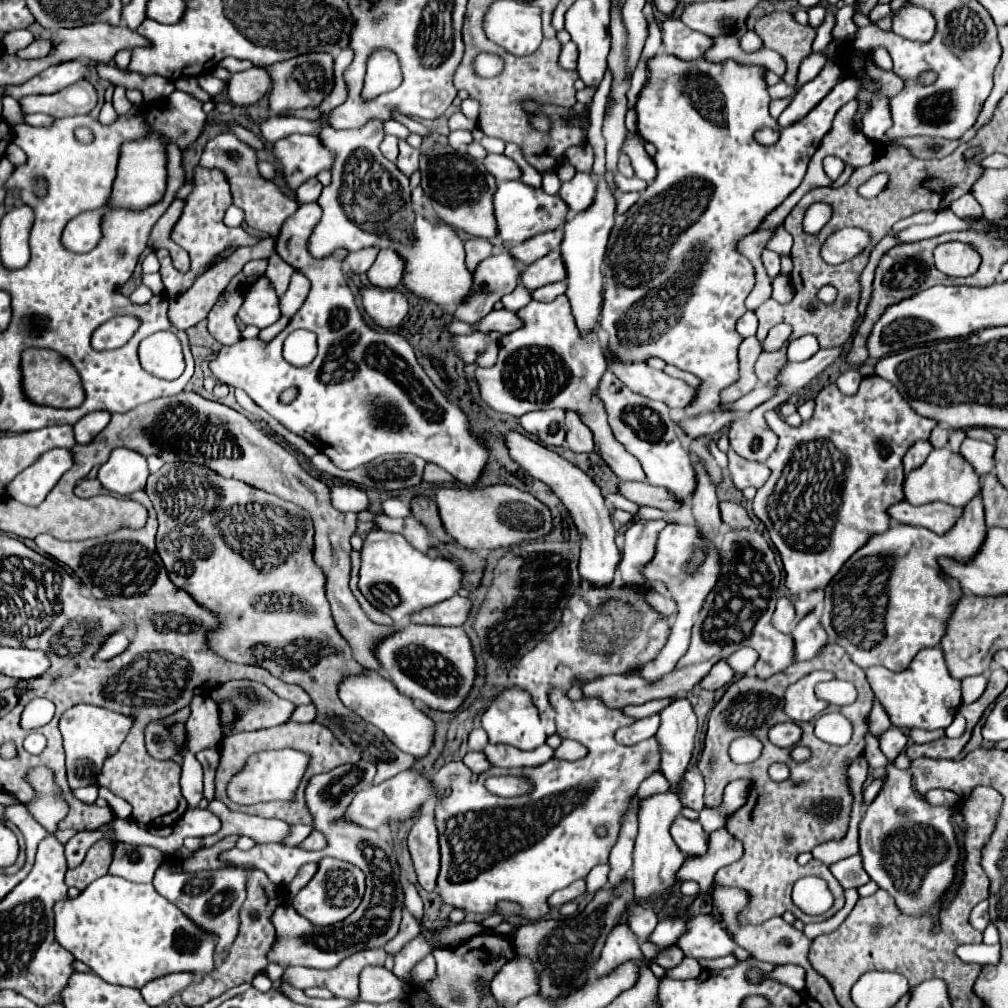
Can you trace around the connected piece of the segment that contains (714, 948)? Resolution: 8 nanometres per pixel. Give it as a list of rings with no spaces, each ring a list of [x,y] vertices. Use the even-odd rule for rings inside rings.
[[[696,914],[688,918],[686,932],[678,938],[678,946],[686,956],[696,960],[728,954],[734,954],[739,960],[750,958],[750,954],[746,954],[746,950],[737,946],[722,926],[718,926],[712,914]]]

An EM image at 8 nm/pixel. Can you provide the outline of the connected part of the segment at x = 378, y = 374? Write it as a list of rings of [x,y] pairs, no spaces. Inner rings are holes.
[[[302,204],[296,214],[282,224],[282,230],[276,238],[278,256],[294,270],[302,270],[302,274],[306,274],[306,278],[310,280],[310,294],[304,306],[290,320],[290,324],[268,344],[262,344],[256,337],[254,340],[241,339],[236,344],[222,346],[214,360],[210,360],[208,364],[210,372],[228,386],[242,388],[262,410],[274,416],[282,426],[290,428],[290,432],[306,438],[312,446],[316,446],[318,452],[326,454],[334,462],[334,466],[342,470],[354,470],[356,466],[372,462],[374,458],[384,454],[414,454],[424,458],[426,462],[442,466],[458,482],[472,486],[482,474],[488,460],[484,444],[470,434],[466,414],[458,406],[450,404],[428,378],[428,374],[416,360],[412,346],[400,334],[372,330],[362,320],[342,270],[342,260],[348,252],[338,250],[338,254],[326,260],[314,260],[308,254],[306,242],[320,216],[322,210],[318,204]],[[298,328],[312,330],[318,336],[318,356],[308,366],[292,366],[282,360],[282,344],[286,336]],[[288,388],[296,388],[298,394],[290,404],[282,404],[280,394]]]

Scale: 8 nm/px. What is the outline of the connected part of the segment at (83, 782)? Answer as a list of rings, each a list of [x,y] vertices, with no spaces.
[[[78,704],[62,714],[60,732],[64,738],[70,788],[96,784],[96,776],[102,770],[104,760],[120,748],[130,726],[132,726],[132,718],[116,714],[108,708],[96,708],[96,706],[86,706],[86,704]]]

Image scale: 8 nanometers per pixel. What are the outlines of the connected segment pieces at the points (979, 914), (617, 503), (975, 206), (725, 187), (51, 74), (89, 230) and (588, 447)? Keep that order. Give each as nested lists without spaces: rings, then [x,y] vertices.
[[[984,900],[984,902],[980,902],[980,904],[974,906],[974,910],[970,914],[970,924],[976,930],[982,932],[988,926],[988,922],[990,922],[990,916],[988,916],[988,900]]]
[[[606,494],[604,498],[606,498],[606,504],[612,506],[612,508],[620,508],[620,510],[626,510],[630,514],[636,514],[636,510],[638,510],[638,506],[634,502],[622,498],[620,494]]]
[[[966,194],[966,196],[962,196],[962,198],[958,198],[958,200],[954,200],[952,204],[950,204],[950,210],[956,214],[956,216],[960,216],[960,218],[966,218],[966,216],[982,216],[982,208],[980,208],[980,204],[974,200],[974,196],[972,194]]]
[[[660,52],[660,54],[654,54],[652,58],[646,60],[646,82],[644,82],[644,88],[642,88],[642,92],[638,96],[638,102],[636,102],[636,114],[638,114],[636,130],[646,142],[654,144],[656,150],[658,150],[656,156],[654,156],[654,162],[658,166],[658,176],[646,186],[644,194],[640,194],[640,200],[628,212],[616,216],[614,230],[610,232],[610,240],[608,240],[606,256],[604,256],[604,264],[602,264],[606,290],[604,290],[604,304],[602,304],[600,316],[602,316],[602,330],[608,336],[608,342],[604,344],[604,354],[614,354],[614,358],[622,358],[624,362],[648,362],[648,358],[662,358],[662,360],[666,360],[666,364],[672,364],[676,368],[682,368],[686,372],[696,374],[702,380],[702,384],[698,388],[696,400],[686,410],[688,416],[698,416],[702,412],[716,410],[718,404],[720,404],[718,392],[738,380],[738,346],[740,346],[742,338],[736,332],[736,322],[746,312],[744,300],[746,300],[746,296],[750,294],[750,290],[754,286],[754,268],[742,254],[736,252],[736,248],[734,248],[736,240],[742,238],[742,234],[744,236],[752,234],[760,226],[764,216],[770,210],[774,210],[778,204],[782,204],[782,200],[800,186],[812,154],[816,152],[816,148],[820,146],[820,140],[824,138],[824,134],[832,126],[834,114],[846,102],[850,102],[856,96],[856,92],[858,92],[858,82],[854,78],[846,76],[802,120],[798,120],[792,126],[780,128],[780,138],[778,138],[776,144],[764,146],[764,144],[756,142],[756,138],[754,138],[756,130],[760,130],[760,128],[774,128],[774,130],[778,130],[778,122],[774,118],[770,118],[770,114],[768,114],[770,96],[768,96],[768,84],[766,84],[764,78],[766,78],[766,68],[764,66],[752,66],[752,64],[740,64],[740,62],[714,64],[714,62],[708,62],[704,58],[682,60],[682,58],[674,58],[672,54]]]
[[[84,60],[64,62],[64,64],[58,64],[58,66],[46,68],[44,72],[40,72],[38,76],[30,78],[24,84],[6,86],[4,94],[10,94],[16,100],[20,100],[22,96],[28,96],[28,94],[54,94],[54,92],[60,92],[66,86],[78,82],[80,78],[84,78],[84,72],[86,72]]]
[[[94,210],[94,212],[84,212],[78,218],[70,220],[62,232],[62,246],[66,246],[66,250],[76,254],[90,252],[102,236],[100,216],[102,212]]]
[[[566,412],[566,444],[576,454],[590,454],[594,452],[594,440],[590,428],[580,420],[578,414]]]

